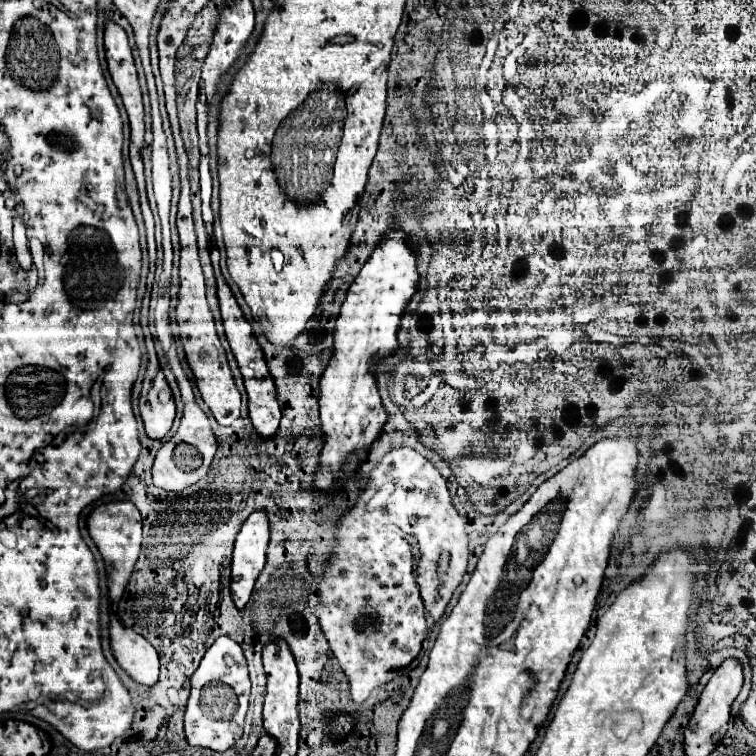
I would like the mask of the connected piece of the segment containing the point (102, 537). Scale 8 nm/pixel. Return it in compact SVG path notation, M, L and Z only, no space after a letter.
M131 501L105 503L91 511L91 515L87 517L87 529L105 561L109 599L111 599L111 603L117 603L129 583L131 571L133 571L139 551L141 551L141 513Z

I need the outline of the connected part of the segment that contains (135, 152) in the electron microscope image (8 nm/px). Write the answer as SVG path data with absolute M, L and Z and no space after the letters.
M113 21L105 23L105 55L107 55L107 67L111 73L111 79L115 83L115 87L119 89L119 95L125 103L129 121L131 121L131 165L137 177L137 185L139 185L139 193L145 195L145 179L143 179L143 161L141 161L141 147L143 147L143 135L145 135L145 123L143 123L143 103L141 103L141 91L139 91L139 81L137 81L137 69L133 63L133 55L131 55L131 47L127 43L127 33Z

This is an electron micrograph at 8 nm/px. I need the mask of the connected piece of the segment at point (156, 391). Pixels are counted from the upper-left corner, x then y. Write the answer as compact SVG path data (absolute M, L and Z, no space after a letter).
M157 355L149 357L149 367L143 379L143 391L139 399L141 419L145 433L151 439L161 439L169 433L175 419L175 401L169 383L159 367Z

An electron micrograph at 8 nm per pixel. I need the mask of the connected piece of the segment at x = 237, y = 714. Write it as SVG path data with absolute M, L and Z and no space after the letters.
M219 637L201 659L191 677L191 695L185 709L185 739L189 745L227 751L243 735L243 721L249 701L249 673L243 649L229 637Z

